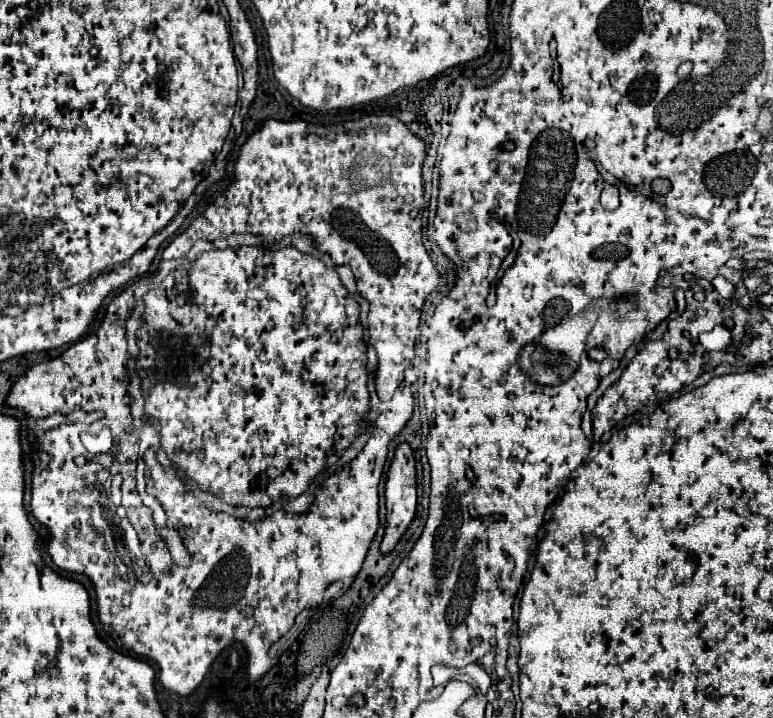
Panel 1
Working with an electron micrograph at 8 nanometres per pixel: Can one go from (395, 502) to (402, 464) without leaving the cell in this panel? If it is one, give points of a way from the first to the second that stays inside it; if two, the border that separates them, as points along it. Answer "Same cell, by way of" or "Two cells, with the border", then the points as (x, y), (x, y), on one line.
Same cell, by way of (397, 470)

